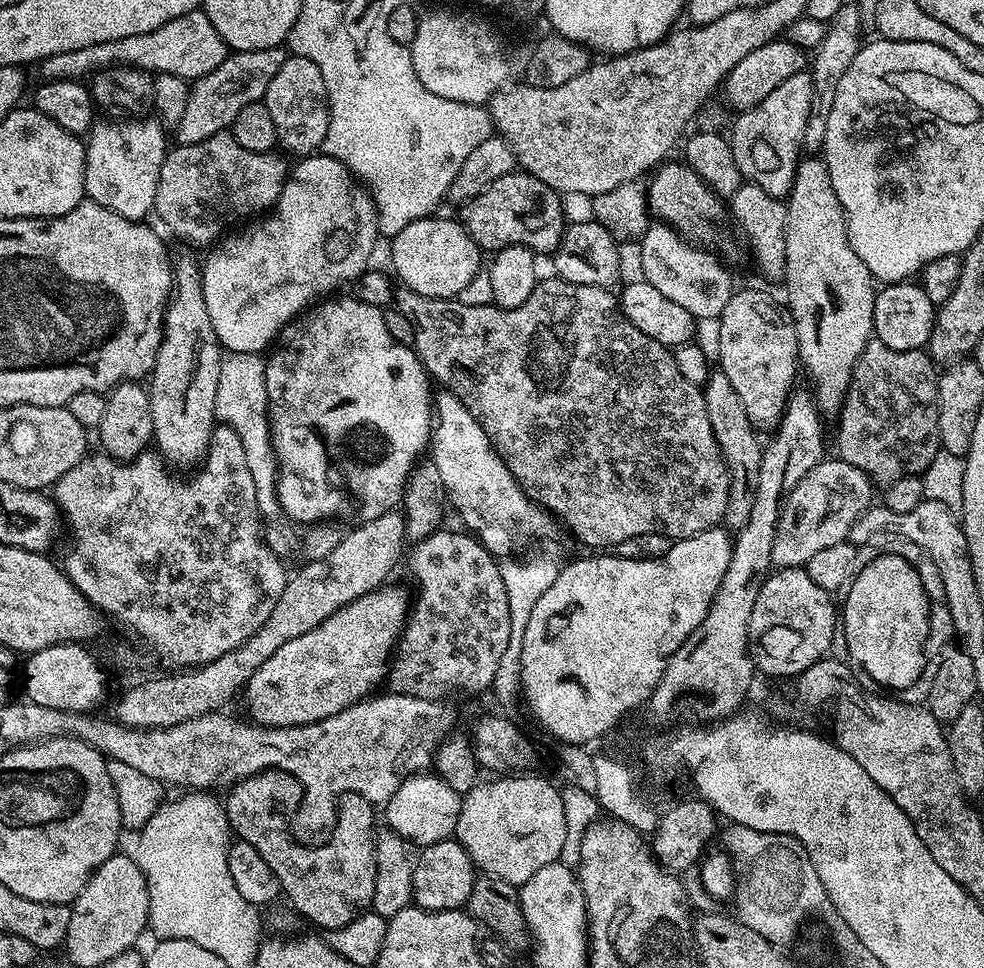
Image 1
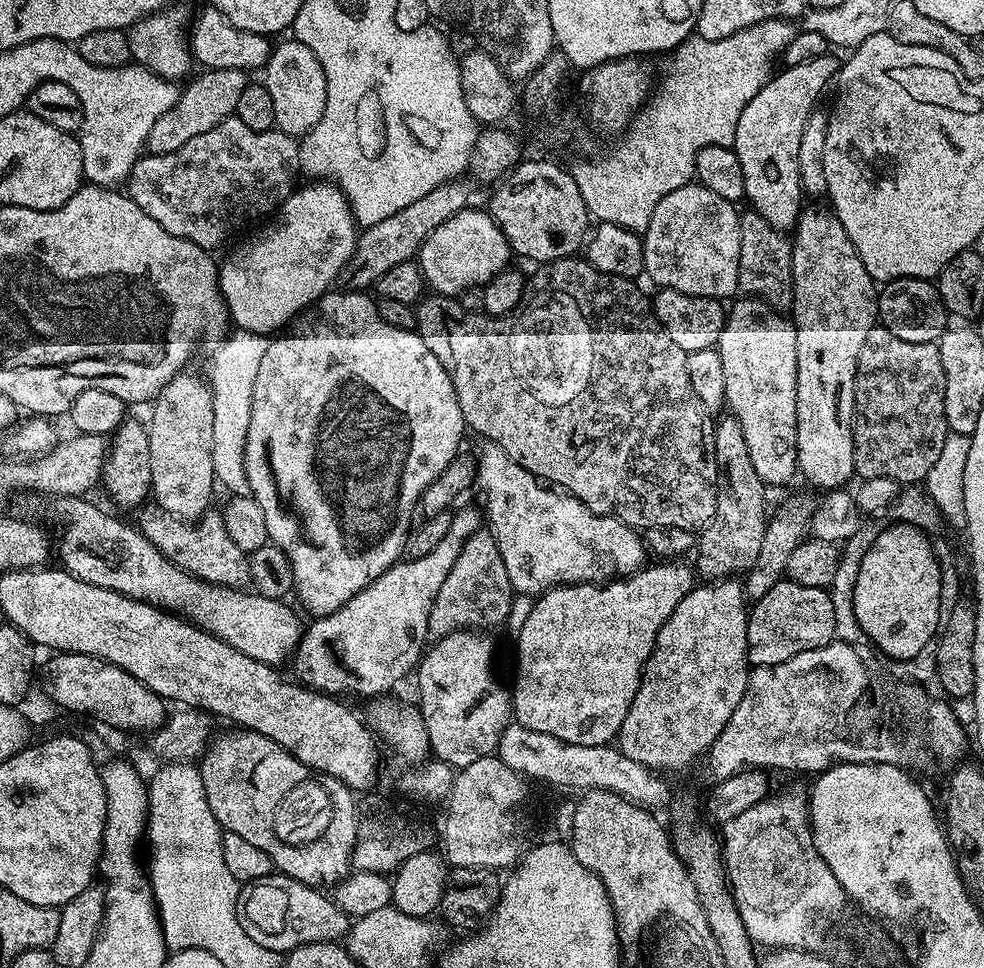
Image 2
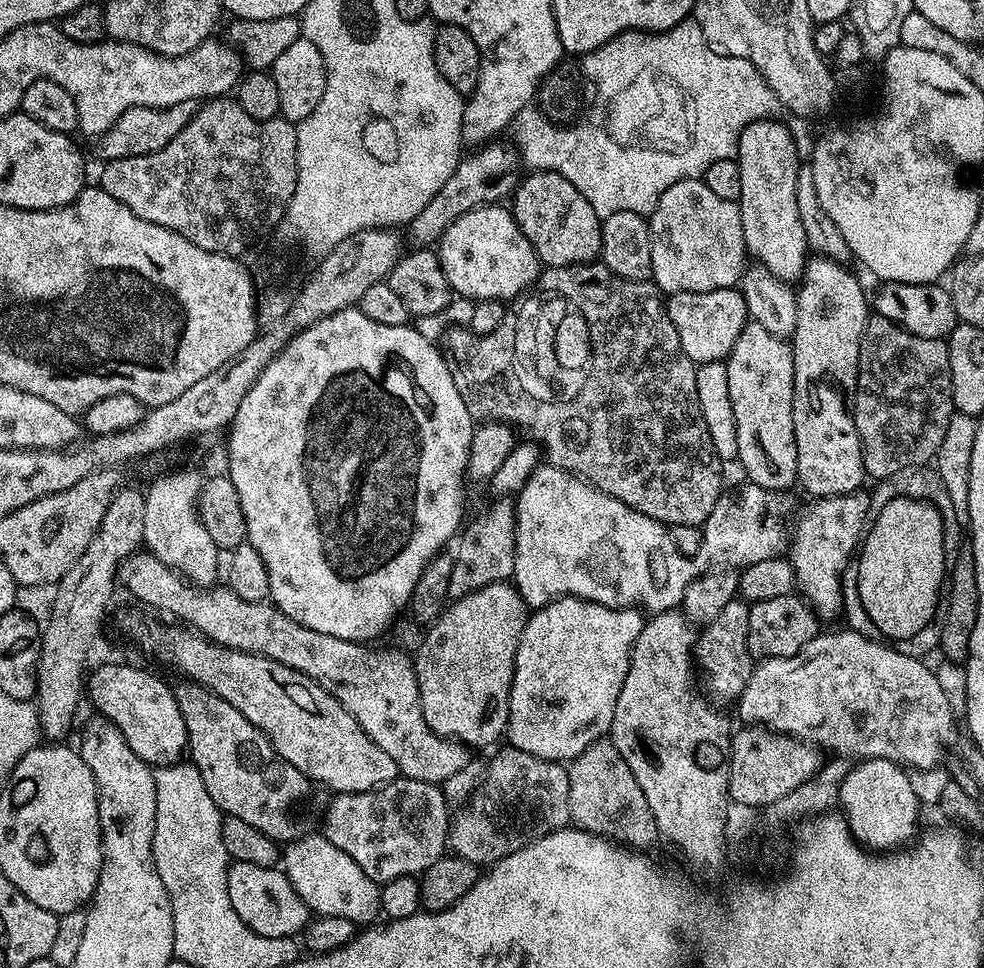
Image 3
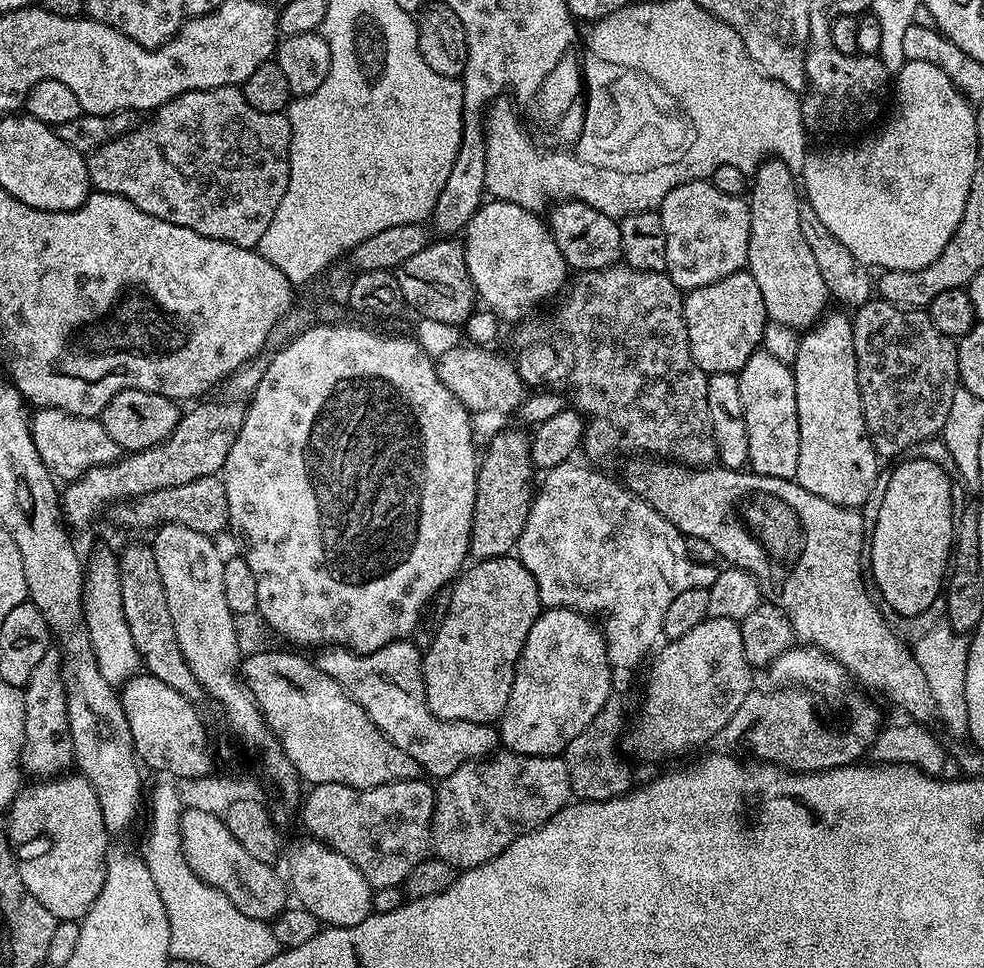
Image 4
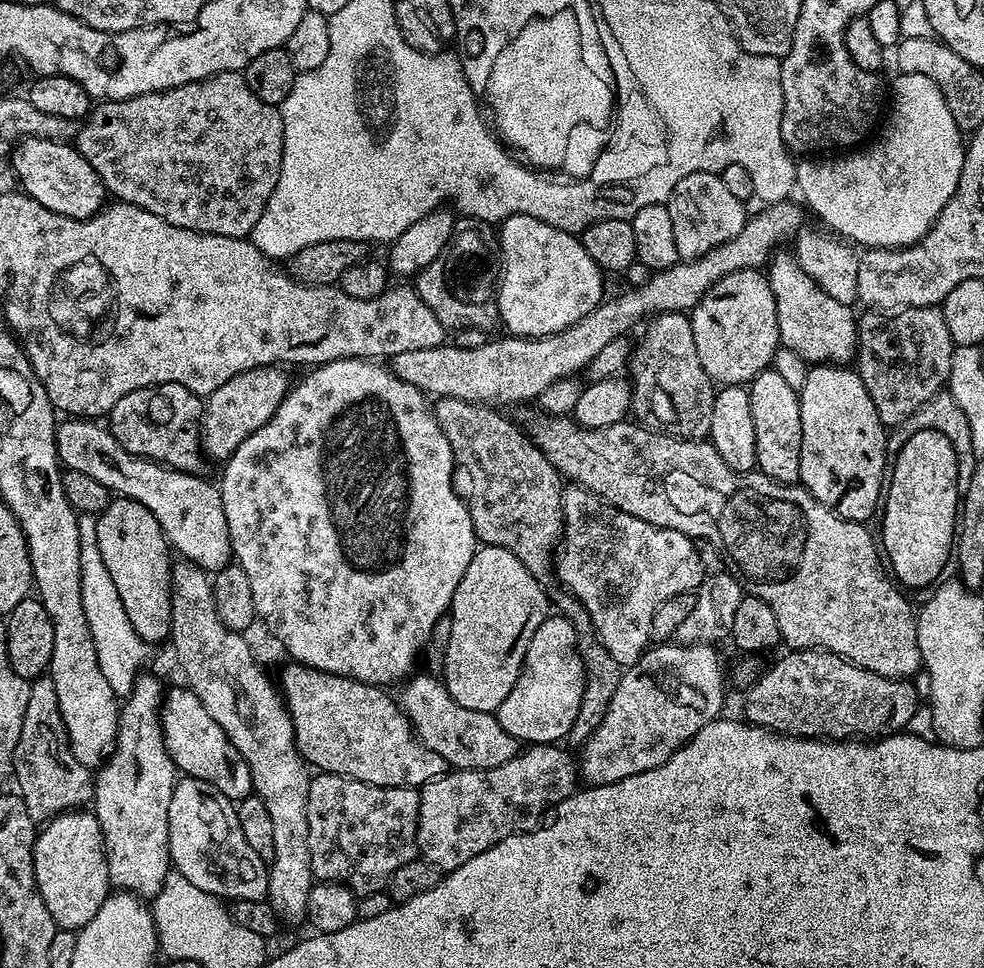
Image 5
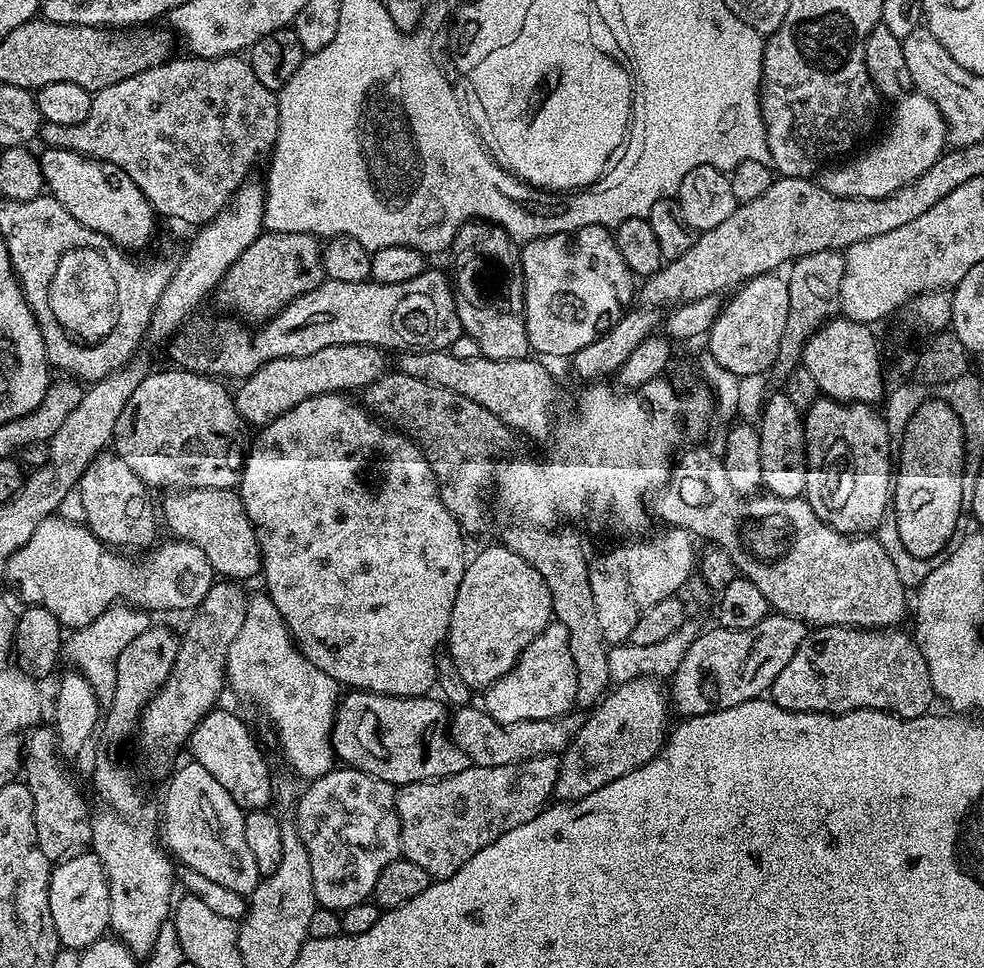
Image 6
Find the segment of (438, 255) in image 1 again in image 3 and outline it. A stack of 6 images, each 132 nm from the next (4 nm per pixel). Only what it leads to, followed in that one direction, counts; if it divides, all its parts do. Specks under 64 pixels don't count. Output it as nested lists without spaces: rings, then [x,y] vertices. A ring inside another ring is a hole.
[[[494,203],[470,210],[442,234],[438,245],[440,269],[457,296],[475,301],[511,302],[515,296],[523,297],[542,271],[534,246],[530,246],[526,234],[522,234],[511,211],[500,207],[504,206]]]

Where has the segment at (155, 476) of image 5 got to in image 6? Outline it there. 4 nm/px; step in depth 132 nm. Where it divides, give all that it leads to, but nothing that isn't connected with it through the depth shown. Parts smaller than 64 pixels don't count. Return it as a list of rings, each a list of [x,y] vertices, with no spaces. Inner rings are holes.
[[[186,488],[183,490],[172,490],[167,493],[168,496],[164,500],[164,512],[162,508],[162,524],[169,528],[171,535],[177,540],[185,540],[190,542],[194,546],[198,546],[198,550],[202,550],[202,554],[206,554],[206,562],[210,562],[213,573],[217,577],[227,578],[233,582],[245,582],[251,576],[259,577],[262,572],[262,565],[260,563],[260,543],[256,537],[256,531],[254,526],[250,522],[250,518],[246,514],[246,506],[242,506],[242,498],[240,497],[239,491],[230,488]]]

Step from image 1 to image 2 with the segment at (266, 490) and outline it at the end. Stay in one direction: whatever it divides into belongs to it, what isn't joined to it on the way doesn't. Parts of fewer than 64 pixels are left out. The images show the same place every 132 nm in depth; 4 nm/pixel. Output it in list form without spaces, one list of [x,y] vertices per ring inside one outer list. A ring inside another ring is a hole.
[[[235,329],[213,347],[215,350],[210,374],[208,373],[213,407],[211,461],[214,465],[214,478],[219,485],[221,483],[230,490],[231,495],[241,495],[246,486],[244,466],[246,429],[250,422],[254,381],[268,345],[269,339],[263,333]]]

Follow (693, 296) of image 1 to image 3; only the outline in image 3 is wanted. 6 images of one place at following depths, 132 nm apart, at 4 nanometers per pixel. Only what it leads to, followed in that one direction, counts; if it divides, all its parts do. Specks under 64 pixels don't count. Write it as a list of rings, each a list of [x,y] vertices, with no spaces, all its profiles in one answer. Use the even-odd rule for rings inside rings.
[[[700,178],[674,182],[674,186],[670,186],[662,198],[658,198],[658,206],[650,213],[650,227],[652,280],[661,293],[705,292],[739,285],[746,267],[746,249],[742,234],[742,214],[737,201],[718,198],[718,194],[714,194]]]

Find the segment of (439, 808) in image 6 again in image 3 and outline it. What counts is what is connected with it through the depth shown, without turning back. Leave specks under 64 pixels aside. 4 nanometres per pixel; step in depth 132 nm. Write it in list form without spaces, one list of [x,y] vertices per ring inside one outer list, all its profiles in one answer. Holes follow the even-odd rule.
[[[504,746],[492,761],[487,761],[486,775],[461,808],[464,809],[457,816],[455,813],[450,820],[448,842],[451,851],[477,866],[494,865],[502,858],[514,854],[514,850],[522,850],[524,844],[533,844],[538,838],[557,832],[571,821],[567,767],[563,763],[543,760],[534,754],[526,754],[517,748]]]

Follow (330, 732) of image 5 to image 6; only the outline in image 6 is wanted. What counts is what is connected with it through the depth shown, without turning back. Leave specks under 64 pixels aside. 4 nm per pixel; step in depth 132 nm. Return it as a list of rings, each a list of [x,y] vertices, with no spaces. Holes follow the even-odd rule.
[[[349,691],[337,704],[336,717],[332,723],[332,750],[335,759],[374,778],[382,778],[393,786],[423,780],[441,780],[443,776],[466,770],[470,761],[452,740],[449,709],[439,699],[432,699],[431,695],[383,696],[377,692]]]

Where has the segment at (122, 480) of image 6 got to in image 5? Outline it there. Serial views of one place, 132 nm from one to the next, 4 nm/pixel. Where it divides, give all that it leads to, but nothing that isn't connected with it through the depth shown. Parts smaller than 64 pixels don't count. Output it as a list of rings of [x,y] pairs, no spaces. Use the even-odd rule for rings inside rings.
[[[128,496],[112,498],[106,507],[96,516],[98,548],[102,560],[106,564],[110,577],[122,598],[122,607],[130,618],[134,630],[144,640],[146,645],[154,646],[159,640],[167,641],[172,634],[172,565],[173,557],[168,557],[170,545],[164,537],[162,526],[158,526],[158,518],[146,510],[136,500]]]

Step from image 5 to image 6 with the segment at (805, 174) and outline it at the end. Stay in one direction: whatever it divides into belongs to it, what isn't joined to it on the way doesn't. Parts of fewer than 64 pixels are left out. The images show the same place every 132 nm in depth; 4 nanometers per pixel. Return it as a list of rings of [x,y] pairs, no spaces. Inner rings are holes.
[[[915,90],[901,96],[904,97],[896,104],[892,125],[885,130],[881,140],[873,139],[867,147],[860,150],[865,152],[857,151],[848,158],[853,160],[845,159],[840,162],[845,164],[840,164],[837,168],[825,167],[819,173],[818,183],[830,194],[839,196],[842,200],[877,200],[889,196],[894,194],[894,190],[906,186],[914,178],[930,170],[936,159],[944,155],[946,129],[938,106],[934,106],[930,98]]]

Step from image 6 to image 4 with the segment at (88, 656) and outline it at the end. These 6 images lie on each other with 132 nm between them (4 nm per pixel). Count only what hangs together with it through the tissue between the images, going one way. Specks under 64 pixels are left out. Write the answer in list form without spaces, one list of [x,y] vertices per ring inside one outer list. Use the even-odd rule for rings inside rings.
[[[106,546],[96,547],[86,560],[83,608],[85,624],[88,628],[88,637],[94,650],[95,660],[102,676],[113,687],[121,687],[125,681],[137,675],[142,661],[134,646],[133,634],[130,633],[129,624],[125,620],[125,607],[122,606],[121,584],[119,576],[119,559]]]

